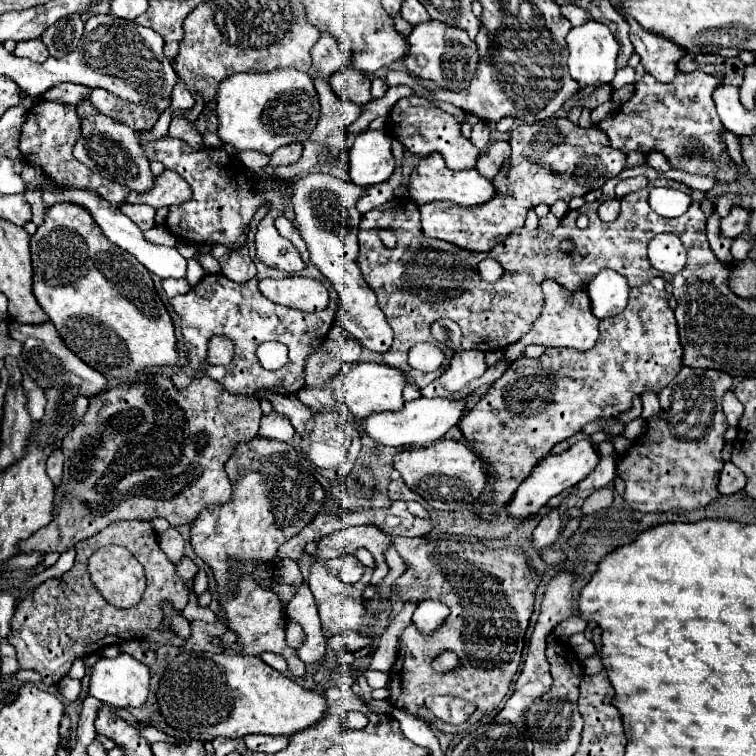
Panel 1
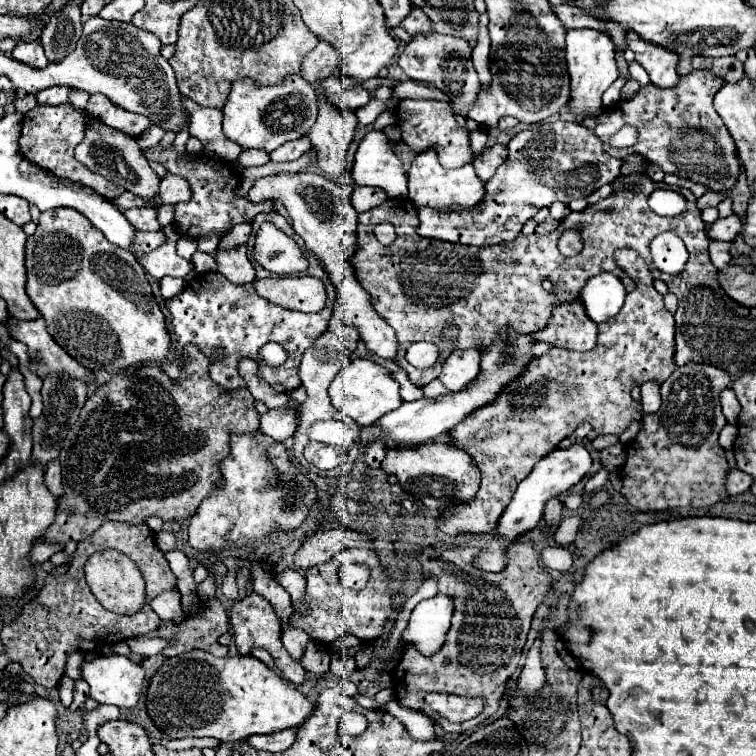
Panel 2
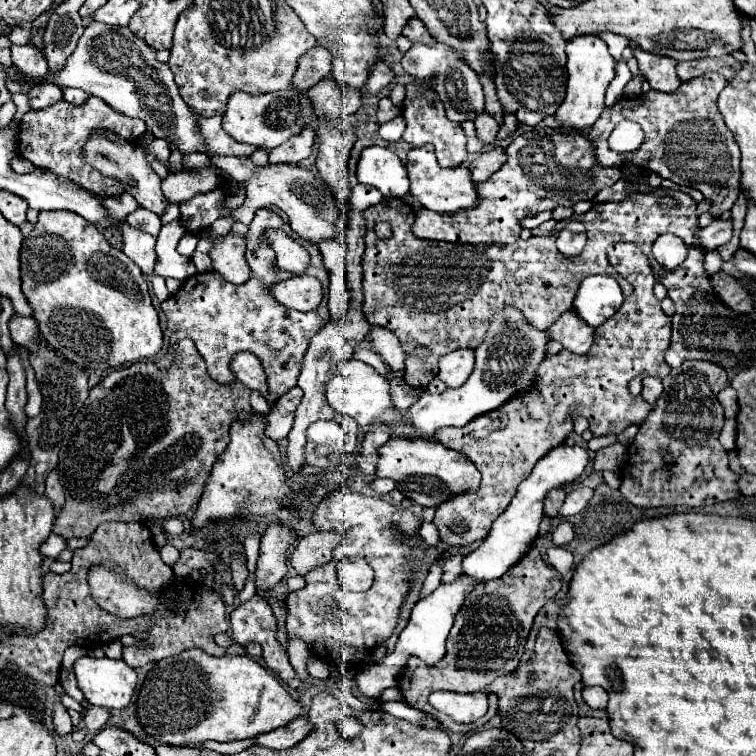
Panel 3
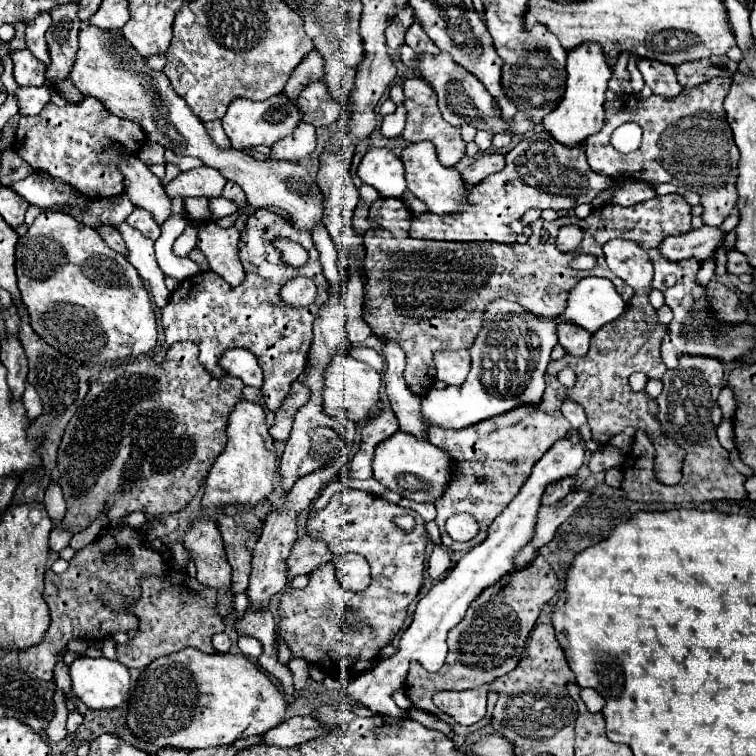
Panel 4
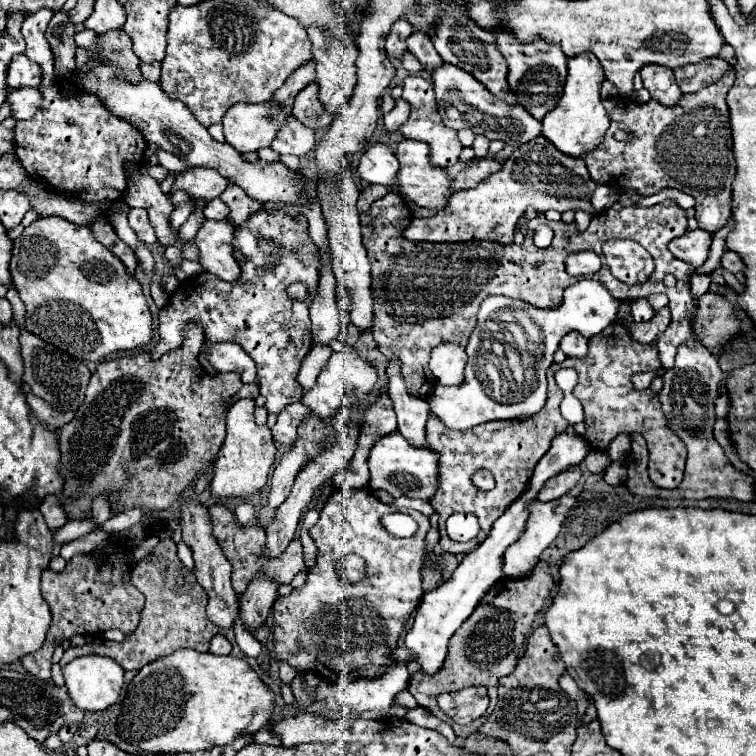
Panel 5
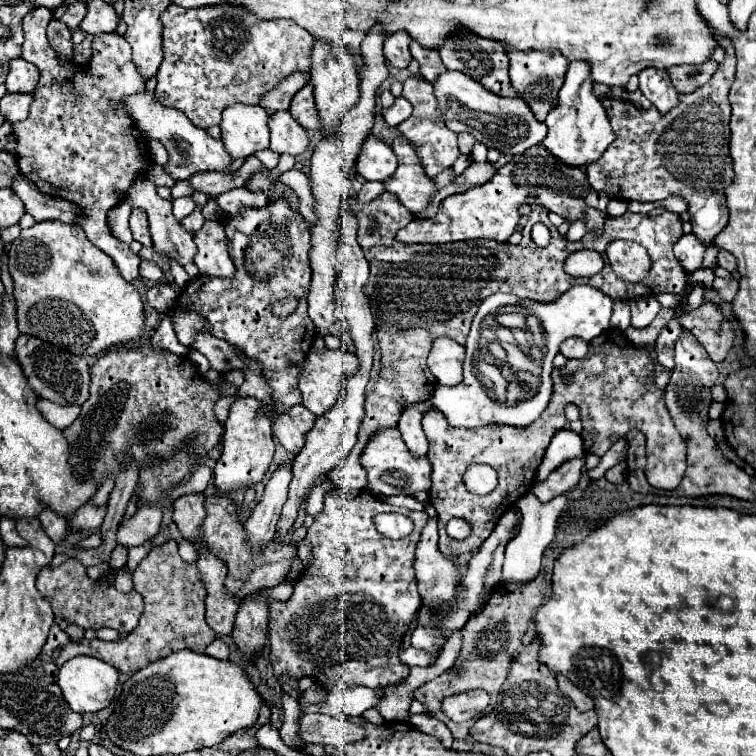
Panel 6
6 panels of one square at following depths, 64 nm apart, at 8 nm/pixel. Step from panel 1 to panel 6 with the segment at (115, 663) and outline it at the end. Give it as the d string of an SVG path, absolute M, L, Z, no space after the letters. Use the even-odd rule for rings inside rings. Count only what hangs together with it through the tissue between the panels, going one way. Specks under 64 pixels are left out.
M78 656L72 658L68 662L64 662L58 668L58 676L56 676L56 684L60 686L66 702L70 704L70 708L74 712L98 712L102 708L106 708L110 704L110 700L114 698L116 686L118 686L118 672L112 664L102 662L102 660L94 660L92 656Z

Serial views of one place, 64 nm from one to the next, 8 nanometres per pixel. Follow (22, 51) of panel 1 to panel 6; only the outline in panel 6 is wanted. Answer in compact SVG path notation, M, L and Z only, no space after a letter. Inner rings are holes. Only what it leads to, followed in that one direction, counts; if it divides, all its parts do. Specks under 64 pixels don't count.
M24 58L12 60L10 72L6 78L6 90L12 94L30 94L30 92L34 92L36 84L38 84L36 66L26 62Z

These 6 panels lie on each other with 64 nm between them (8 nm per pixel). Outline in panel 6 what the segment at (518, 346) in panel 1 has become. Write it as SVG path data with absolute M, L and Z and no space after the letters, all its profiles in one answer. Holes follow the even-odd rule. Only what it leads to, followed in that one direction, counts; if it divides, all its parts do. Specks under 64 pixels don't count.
M568 338L562 346L560 352L570 360L570 358L584 358L588 352L588 344L584 340L576 340L576 338Z

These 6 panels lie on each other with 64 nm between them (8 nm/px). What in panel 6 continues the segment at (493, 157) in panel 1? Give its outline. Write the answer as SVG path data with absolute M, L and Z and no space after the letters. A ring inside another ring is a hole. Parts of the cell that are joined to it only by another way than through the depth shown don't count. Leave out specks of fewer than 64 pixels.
M472 162L462 176L458 176L454 182L450 182L448 186L444 186L442 190L439 190L431 199L430 206L425 211L430 211L432 216L437 213L438 208L447 196L452 196L452 194L462 194L470 188L476 188L476 186L482 186L486 182L492 180L492 176L496 174L496 168L488 162L482 162L482 164L476 164Z

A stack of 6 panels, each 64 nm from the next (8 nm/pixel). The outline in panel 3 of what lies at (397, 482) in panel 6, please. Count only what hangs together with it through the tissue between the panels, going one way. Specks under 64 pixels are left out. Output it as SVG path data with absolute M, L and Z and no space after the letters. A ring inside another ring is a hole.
M392 438L378 450L378 464L376 464L376 476L378 478L390 478L394 480L396 488L414 500L420 506L438 506L440 502L448 500L454 494L476 490L480 484L480 472L468 458L464 458L460 452L454 452L450 448L444 448L440 442L424 440L424 438Z

